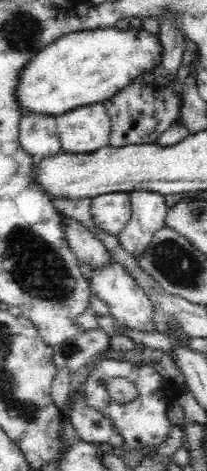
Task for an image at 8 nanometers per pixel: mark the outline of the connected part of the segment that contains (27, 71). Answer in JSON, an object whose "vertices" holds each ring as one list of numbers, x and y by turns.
{"vertices":[[131,26,126,30,105,27,62,35,62,38,57,38,53,43,34,54,23,68,17,92,19,108,22,111,30,110,30,113,57,117,78,107,103,103,106,99,114,98,118,92,128,88,132,82,138,81,138,78,145,72,151,72,156,67,160,69,163,46,157,36,158,34,152,34,142,27,132,28]]}

